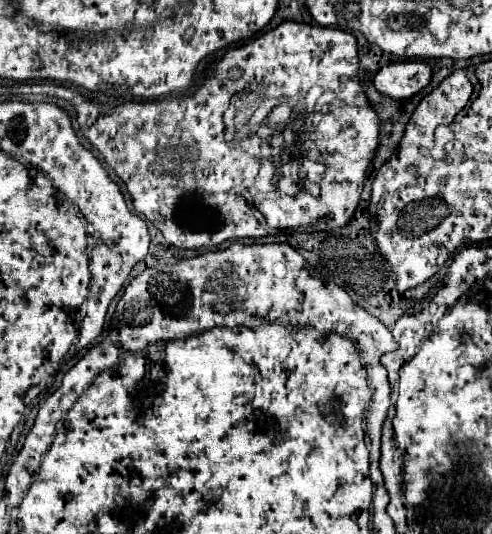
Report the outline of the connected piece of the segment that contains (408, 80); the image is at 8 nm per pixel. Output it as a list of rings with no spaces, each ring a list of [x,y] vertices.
[[[400,61],[384,65],[376,77],[374,85],[380,93],[392,99],[410,99],[422,91],[432,79],[432,69],[424,61]]]

